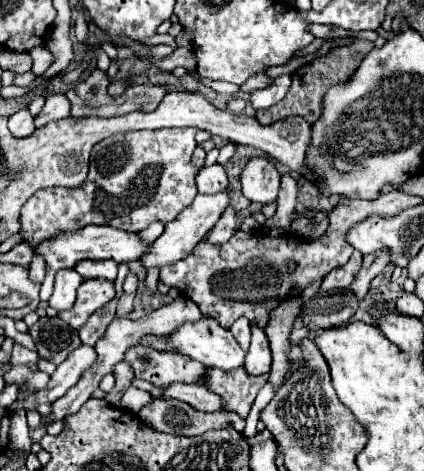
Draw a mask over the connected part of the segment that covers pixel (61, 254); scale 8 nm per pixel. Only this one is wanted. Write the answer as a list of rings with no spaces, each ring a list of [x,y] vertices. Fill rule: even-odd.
[[[86,226],[86,228],[80,228],[76,232],[60,232],[60,234],[52,236],[50,240],[40,242],[34,248],[34,256],[42,256],[44,262],[46,262],[46,280],[44,280],[42,290],[40,290],[40,300],[48,302],[48,298],[52,294],[54,274],[60,268],[74,268],[74,264],[78,260],[86,260],[86,258],[90,258],[90,260],[108,260],[108,258],[112,258],[118,264],[120,262],[132,262],[132,260],[138,260],[140,254],[146,248],[148,248],[148,244],[144,244],[138,238],[138,234],[118,230],[118,228],[108,228],[108,226]]]

